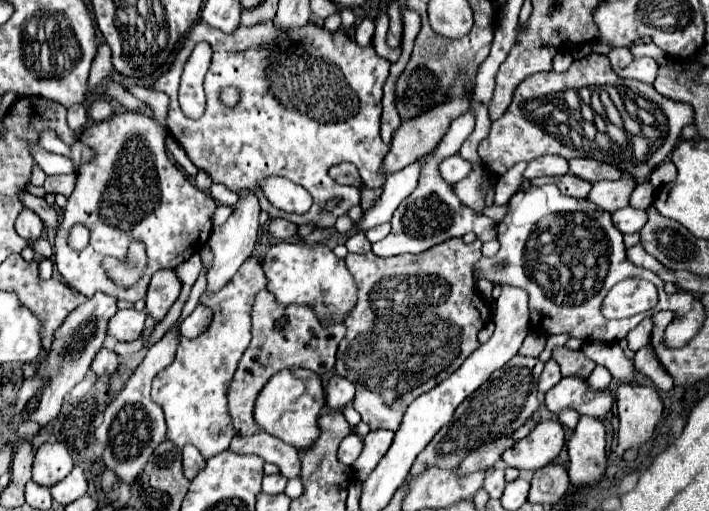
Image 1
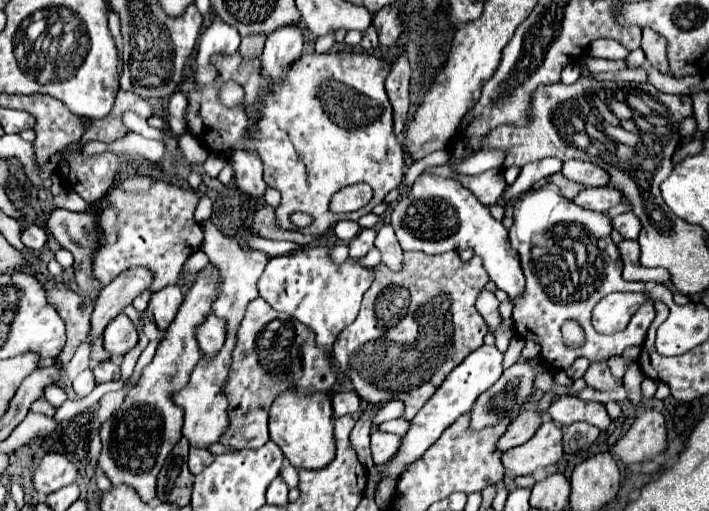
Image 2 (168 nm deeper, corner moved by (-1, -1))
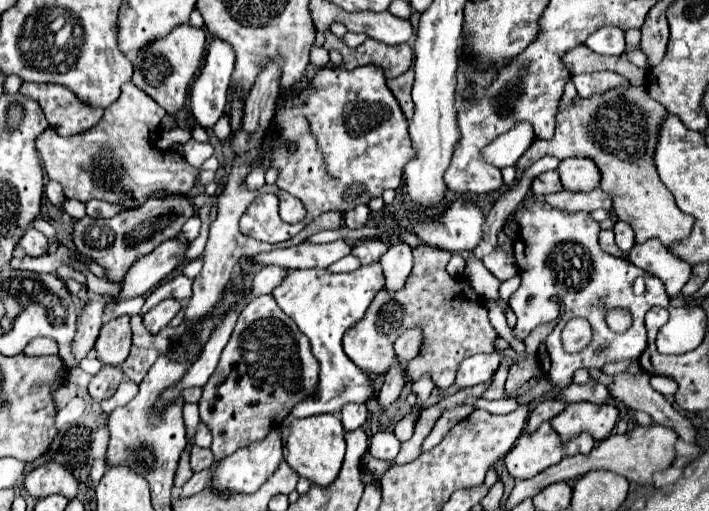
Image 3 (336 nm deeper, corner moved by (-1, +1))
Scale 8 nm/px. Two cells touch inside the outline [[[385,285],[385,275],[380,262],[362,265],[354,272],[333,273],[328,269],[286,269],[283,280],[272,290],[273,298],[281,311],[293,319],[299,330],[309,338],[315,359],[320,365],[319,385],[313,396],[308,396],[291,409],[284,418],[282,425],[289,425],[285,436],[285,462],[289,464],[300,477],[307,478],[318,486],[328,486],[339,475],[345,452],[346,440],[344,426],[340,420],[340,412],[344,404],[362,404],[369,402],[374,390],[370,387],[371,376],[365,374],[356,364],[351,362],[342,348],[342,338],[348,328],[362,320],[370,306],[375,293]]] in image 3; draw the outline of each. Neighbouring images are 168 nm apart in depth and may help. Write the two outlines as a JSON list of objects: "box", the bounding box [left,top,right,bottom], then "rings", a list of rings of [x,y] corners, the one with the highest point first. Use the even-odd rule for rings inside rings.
[{"box":[272,261,385,425],"rings":[[[379,261],[362,265],[349,273],[333,273],[323,268],[286,269],[281,284],[272,290],[272,295],[281,311],[293,319],[299,330],[309,338],[315,359],[320,365],[320,374],[315,394],[295,405],[282,425],[319,414],[339,416],[344,404],[369,402],[374,394],[370,387],[371,376],[347,357],[342,348],[342,338],[348,328],[362,320],[375,293],[382,290],[384,285],[385,275]]]},{"box":[285,414,345,486],"rings":[[[319,414],[291,421],[285,436],[285,462],[300,477],[318,486],[328,486],[339,475],[345,452],[344,426],[334,414]]]}]

